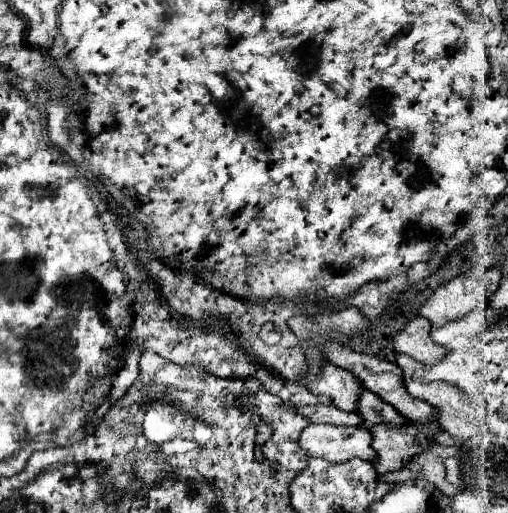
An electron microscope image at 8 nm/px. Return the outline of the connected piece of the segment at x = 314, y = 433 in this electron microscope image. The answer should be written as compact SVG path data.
M309 423L299 437L299 445L309 455L329 459L331 463L341 463L351 457L373 461L375 457L375 451L371 449L371 433L363 427Z

